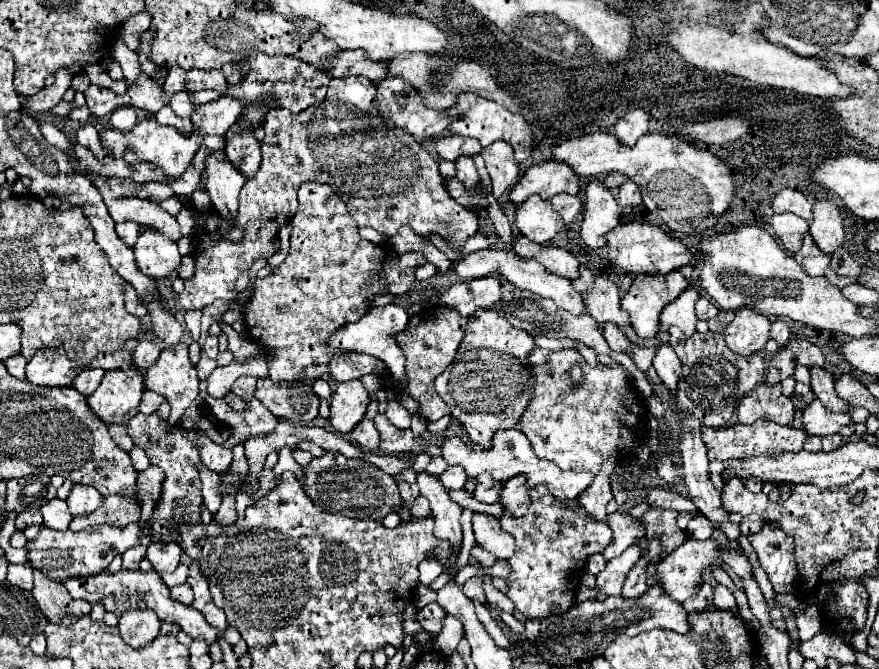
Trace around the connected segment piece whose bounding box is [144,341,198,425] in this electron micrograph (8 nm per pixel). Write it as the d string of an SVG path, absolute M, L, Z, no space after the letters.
M180 341L164 349L158 361L146 371L144 385L170 401L172 413L168 425L176 425L198 395L198 373L190 367L188 343Z

